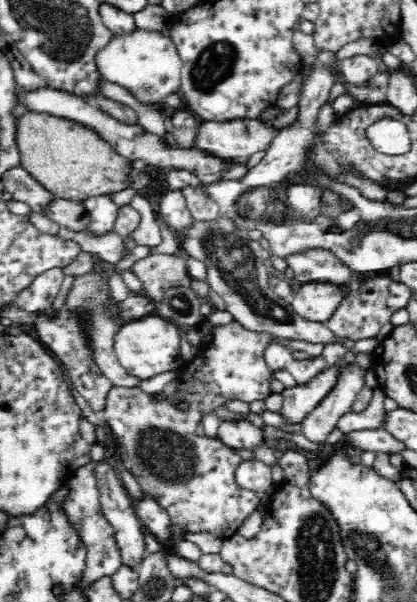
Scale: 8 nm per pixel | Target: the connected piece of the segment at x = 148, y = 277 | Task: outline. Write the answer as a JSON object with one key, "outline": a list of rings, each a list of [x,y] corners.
{"outline":[[[149,254],[135,262],[134,271],[143,283],[145,296],[155,304],[167,290],[189,286],[191,279],[183,254]]]}

